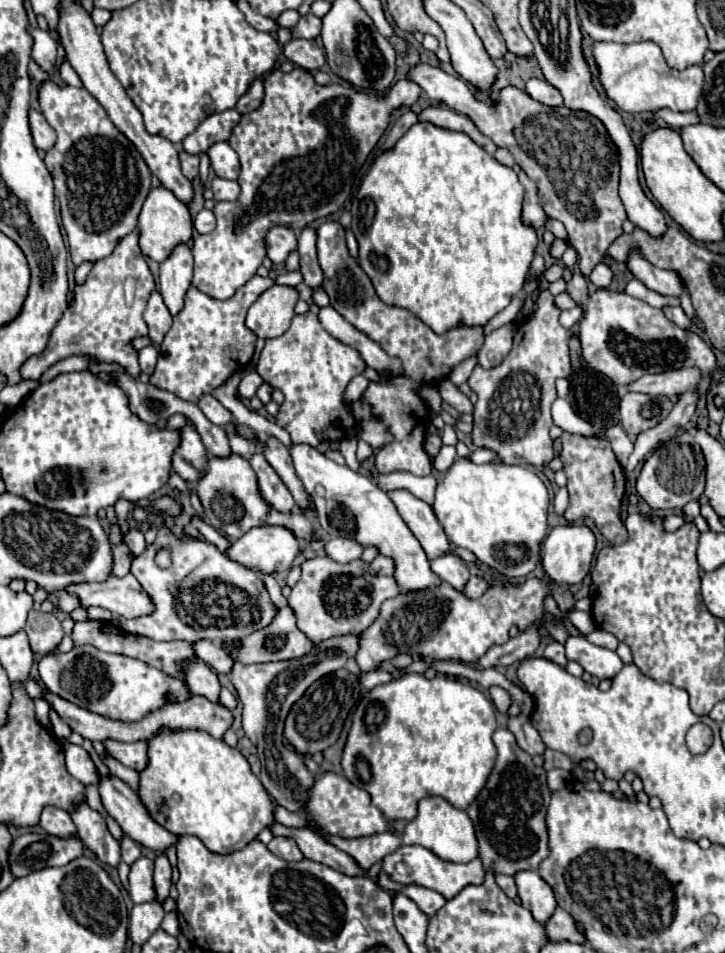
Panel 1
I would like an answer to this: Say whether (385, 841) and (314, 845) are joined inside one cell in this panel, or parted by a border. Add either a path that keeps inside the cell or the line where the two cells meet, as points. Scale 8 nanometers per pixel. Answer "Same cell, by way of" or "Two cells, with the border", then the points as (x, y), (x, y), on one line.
Two cells, with the border (327, 838), (328, 842), (334, 844), (342, 852), (345, 852), (345, 855), (351, 856), (357, 867), (361, 868), (361, 871), (367, 871)

